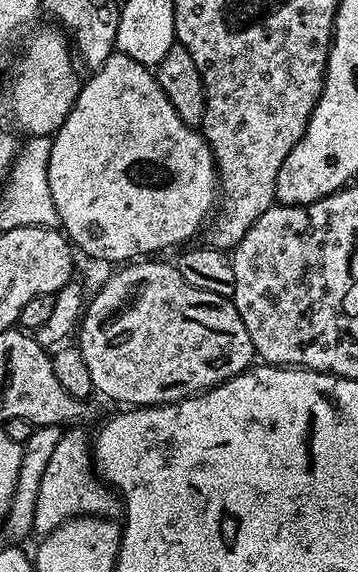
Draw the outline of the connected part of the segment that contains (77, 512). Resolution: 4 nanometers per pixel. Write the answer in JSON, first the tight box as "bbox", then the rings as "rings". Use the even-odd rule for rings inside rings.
{"bbox":[33,430,114,538],"rings":[[[77,430],[62,431],[59,446],[55,446],[55,451],[47,461],[47,470],[43,470],[43,482],[39,482],[39,498],[35,498],[33,532],[41,538],[77,517],[109,518],[114,515],[112,513],[114,497],[93,467],[90,437],[73,431]]]}

